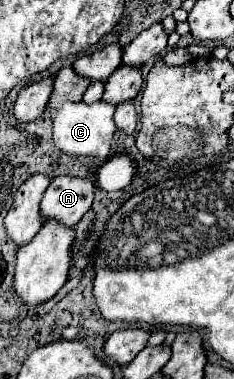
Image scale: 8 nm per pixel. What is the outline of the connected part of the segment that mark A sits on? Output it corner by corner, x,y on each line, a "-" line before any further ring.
57,176
41,200
45,218
55,218
63,226
75,226
93,202
93,182
77,176

